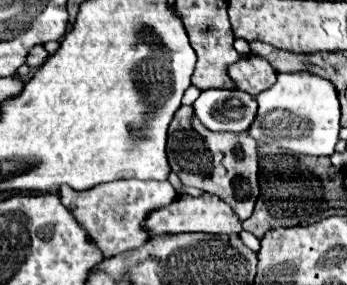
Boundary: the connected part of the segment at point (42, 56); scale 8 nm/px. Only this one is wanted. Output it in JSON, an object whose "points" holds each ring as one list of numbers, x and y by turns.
{"points":[[36,45,32,51,30,51,30,55,28,55,28,65,30,67,34,67,34,69,38,69,44,61,46,61,46,57,48,57,48,51,44,49,44,45]]}

